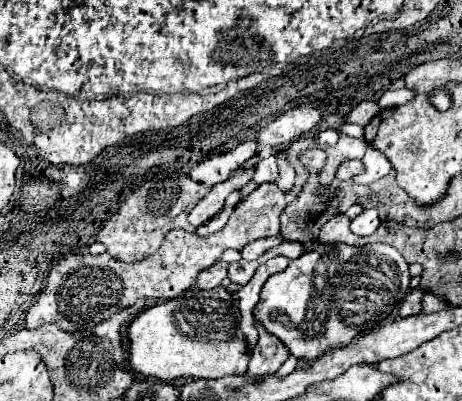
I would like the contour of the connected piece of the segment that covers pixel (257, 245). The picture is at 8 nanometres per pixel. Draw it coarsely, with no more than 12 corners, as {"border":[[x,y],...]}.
{"border":[[281,234],[255,240],[241,250],[243,260],[259,258],[267,248],[285,242]]}

